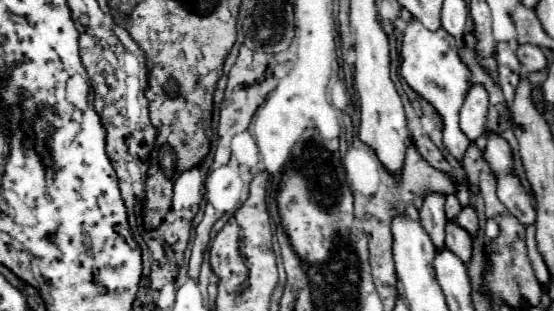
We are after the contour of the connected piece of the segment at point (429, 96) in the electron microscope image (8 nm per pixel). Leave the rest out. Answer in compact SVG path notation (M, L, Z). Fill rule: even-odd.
M412 18L406 24L404 34L402 34L402 48L400 48L400 56L402 56L400 76L408 82L408 86L416 94L420 94L428 104L434 106L434 110L442 118L444 148L456 160L460 160L464 156L464 152L470 144L470 140L458 126L458 114L460 114L460 108L464 104L470 86L470 70L464 64L464 60L460 58L458 48L460 48L460 44L456 42L456 38L452 38L452 34L448 34L444 28L432 32L432 30L424 28L416 18Z

